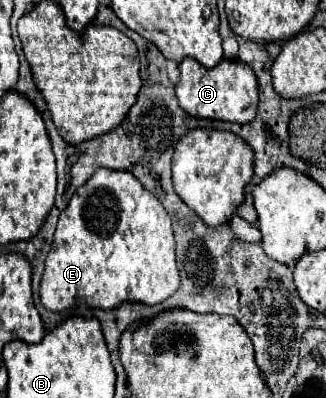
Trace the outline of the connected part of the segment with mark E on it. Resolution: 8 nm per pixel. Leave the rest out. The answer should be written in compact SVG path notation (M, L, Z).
M99 168L69 200L67 208L61 212L59 216L59 224L57 224L57 232L51 244L51 250L45 258L45 272L41 278L41 286L39 286L39 298L41 304L51 310L51 312L63 312L69 310L71 306L77 304L87 304L89 308L101 308L101 310L115 310L119 304L123 302L141 302L147 306L159 304L161 300L169 298L171 294L175 294L179 288L179 270L175 266L175 242L173 242L173 228L171 228L171 218L167 214L167 210L163 208L163 204L155 198L155 194L151 194L149 190L145 190L141 186L141 182L137 182L137 178L133 178L129 172L119 172L119 170L105 170Z

